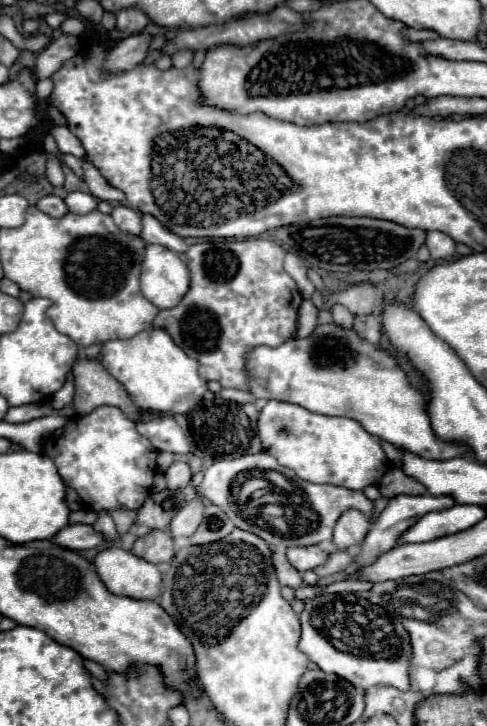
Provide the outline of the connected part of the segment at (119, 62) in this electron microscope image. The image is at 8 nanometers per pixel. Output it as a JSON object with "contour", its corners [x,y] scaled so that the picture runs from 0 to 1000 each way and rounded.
{"contour":[[[302,44],[261,50],[228,69],[228,74],[216,83],[216,94],[228,99],[277,94],[277,88],[290,88],[298,83],[310,63],[310,52],[314,50]]]}

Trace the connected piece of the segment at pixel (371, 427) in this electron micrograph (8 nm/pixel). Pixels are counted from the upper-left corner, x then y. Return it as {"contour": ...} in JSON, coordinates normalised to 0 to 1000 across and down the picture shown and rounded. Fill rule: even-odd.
{"contour":[[[659,446],[634,466],[606,466],[569,479],[520,479],[507,490],[507,512],[524,548],[602,554],[651,570],[725,576],[741,581],[745,590],[770,603],[803,609],[819,620],[864,631],[922,634],[963,623],[951,609],[906,606],[893,601],[869,540],[836,523],[828,507],[799,482],[770,479],[762,471],[737,466],[725,452],[708,455],[692,446]],[[659,463],[700,463],[721,499],[651,504],[643,479]]]}

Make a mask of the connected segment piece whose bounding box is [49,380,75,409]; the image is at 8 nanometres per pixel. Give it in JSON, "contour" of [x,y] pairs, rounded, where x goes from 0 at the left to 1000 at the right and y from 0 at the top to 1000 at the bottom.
{"contour":[[[138,525],[131,532],[105,545],[101,558],[113,563],[125,563],[148,554],[154,540],[152,526]]]}

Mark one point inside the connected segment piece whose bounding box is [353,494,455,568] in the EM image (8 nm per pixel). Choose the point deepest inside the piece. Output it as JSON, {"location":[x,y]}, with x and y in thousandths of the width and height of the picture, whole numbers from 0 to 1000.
{"location":[825,705]}

